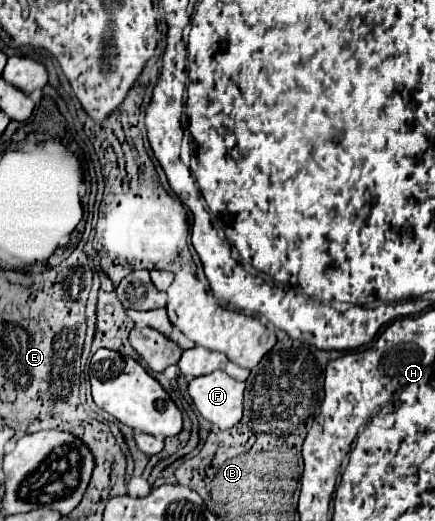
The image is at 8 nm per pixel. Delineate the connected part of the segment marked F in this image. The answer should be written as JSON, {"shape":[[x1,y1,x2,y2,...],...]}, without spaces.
{"shape":[[223,370,193,378,189,382,189,396,197,410,221,430,233,428,243,416,245,382,227,376]]}

